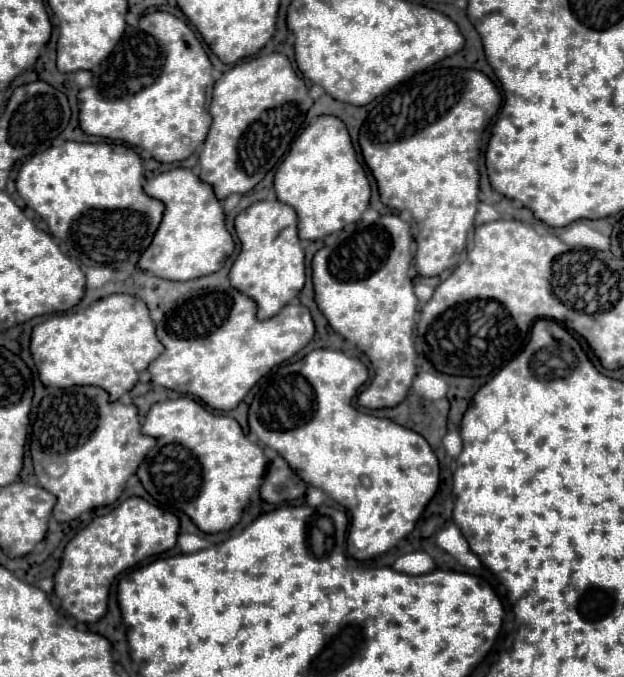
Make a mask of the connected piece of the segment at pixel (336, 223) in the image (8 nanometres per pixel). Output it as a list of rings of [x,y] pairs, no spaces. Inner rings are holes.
[[[332,115],[318,117],[316,123],[312,123],[298,135],[296,143],[292,143],[286,159],[282,161],[282,165],[278,167],[278,171],[274,175],[274,189],[276,189],[278,201],[288,203],[290,207],[296,209],[300,239],[312,239],[312,241],[324,239],[328,233],[340,231],[348,223],[356,223],[370,201],[370,183],[366,179],[362,165],[356,161],[356,153],[354,153],[350,135],[348,135],[344,123]]]

